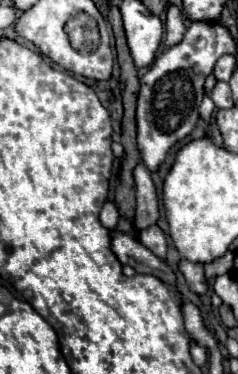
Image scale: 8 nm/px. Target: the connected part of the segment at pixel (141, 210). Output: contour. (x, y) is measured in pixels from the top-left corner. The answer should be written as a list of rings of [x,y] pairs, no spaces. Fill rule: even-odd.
[[[138,162],[138,166],[134,168],[134,182],[136,182],[136,216],[134,216],[134,224],[142,230],[142,228],[148,228],[148,226],[156,224],[156,220],[158,220],[156,190],[154,190],[150,172],[146,170],[146,166],[142,162]]]

